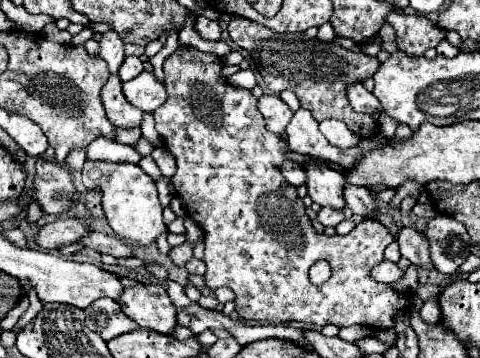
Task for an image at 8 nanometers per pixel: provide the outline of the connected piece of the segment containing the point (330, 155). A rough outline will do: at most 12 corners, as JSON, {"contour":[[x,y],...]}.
{"contour":[[299,109],[287,125],[295,153],[351,167],[377,149],[381,135],[361,139],[353,149],[333,147],[311,111]]}

